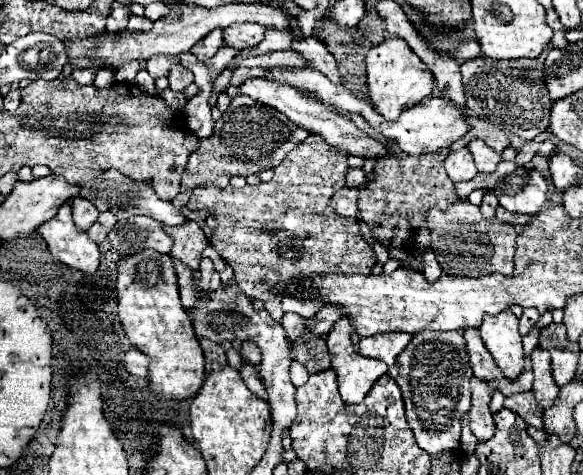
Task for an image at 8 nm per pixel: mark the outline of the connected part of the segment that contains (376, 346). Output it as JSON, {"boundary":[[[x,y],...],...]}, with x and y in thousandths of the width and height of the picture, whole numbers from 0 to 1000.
{"boundary":[[[659,699],[659,703],[617,712],[614,733],[617,733],[621,749],[662,762],[666,766],[666,787],[672,796],[679,796],[683,792],[679,754],[700,728],[703,716],[707,716],[707,707],[696,703],[696,699]]]}

